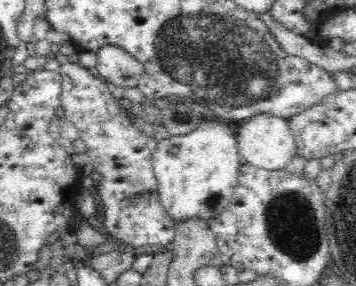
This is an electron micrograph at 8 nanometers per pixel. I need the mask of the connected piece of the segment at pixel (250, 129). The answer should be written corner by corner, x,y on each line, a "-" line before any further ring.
262,114
252,116
236,125
236,133
240,158
244,158
246,163
255,167
277,171
284,168
296,155
296,141
290,132
288,119

